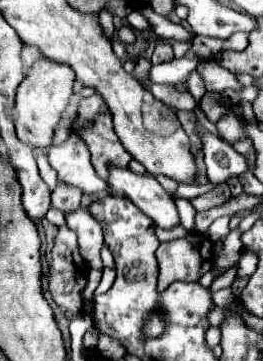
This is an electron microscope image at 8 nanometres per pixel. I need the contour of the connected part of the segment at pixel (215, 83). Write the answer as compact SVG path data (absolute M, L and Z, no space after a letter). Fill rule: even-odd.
M212 58L210 60L202 60L196 70L200 72L200 76L202 76L208 92L214 92L214 90L216 92L222 92L224 86L226 86L226 90L234 90L234 92L238 92L238 90L244 88L238 82L236 74L232 74L226 68L220 68L220 64L216 60L212 60Z

